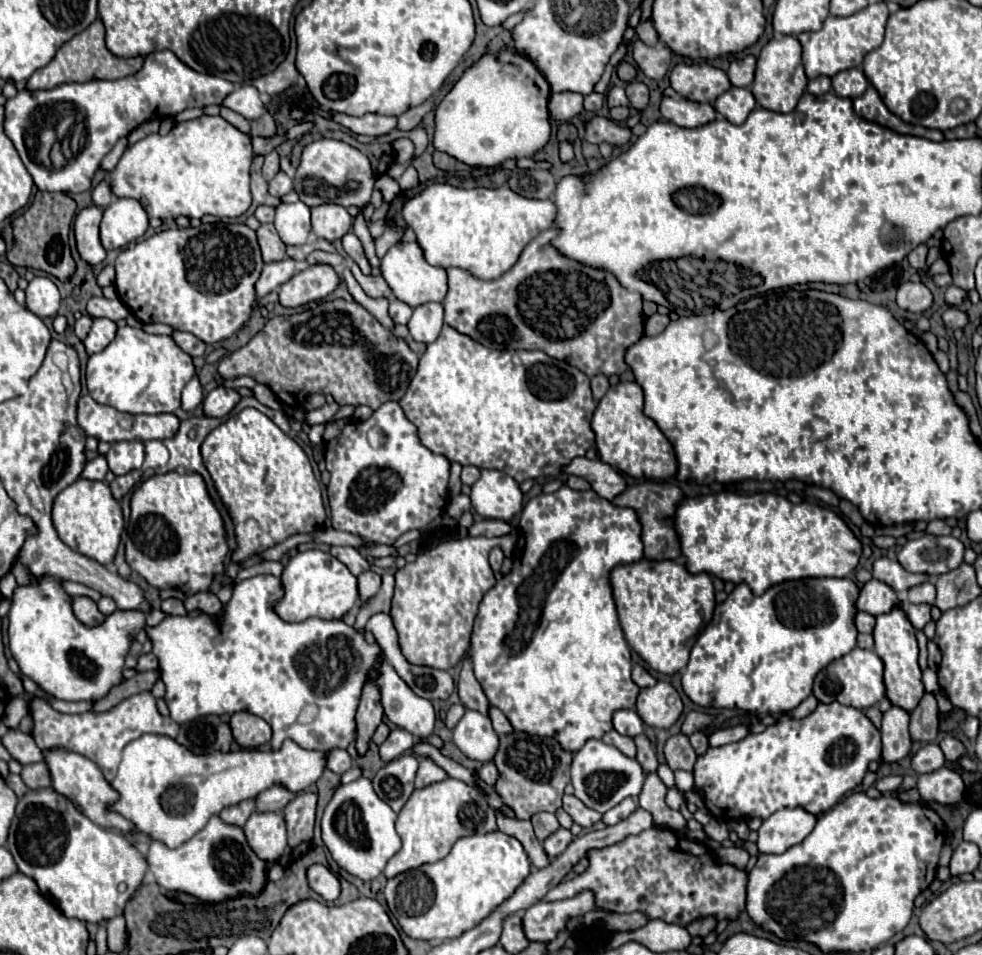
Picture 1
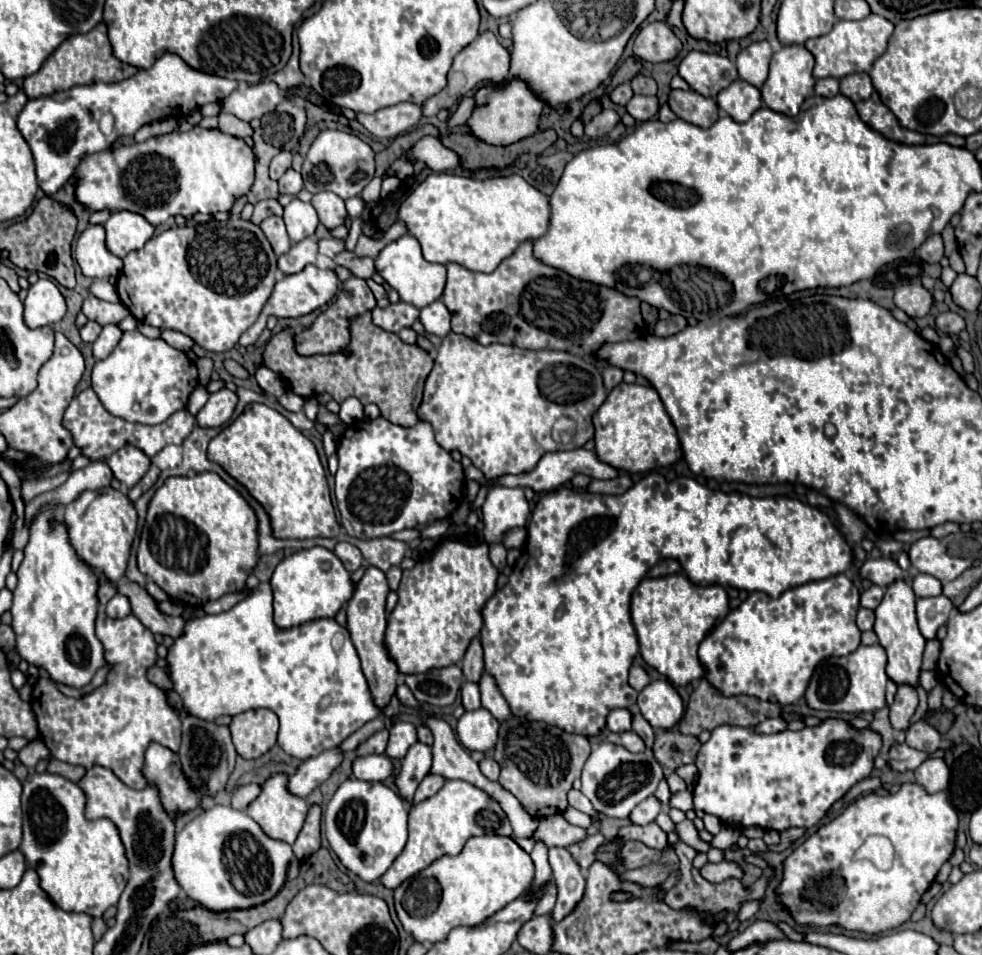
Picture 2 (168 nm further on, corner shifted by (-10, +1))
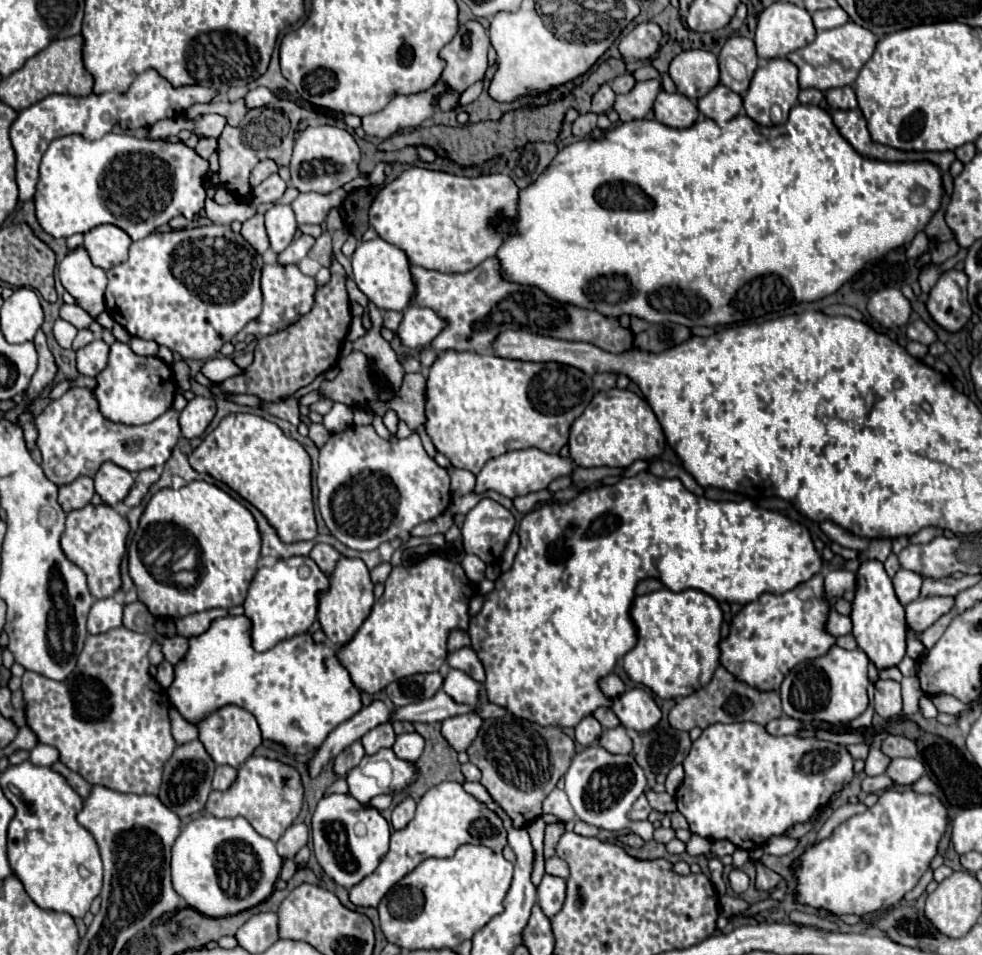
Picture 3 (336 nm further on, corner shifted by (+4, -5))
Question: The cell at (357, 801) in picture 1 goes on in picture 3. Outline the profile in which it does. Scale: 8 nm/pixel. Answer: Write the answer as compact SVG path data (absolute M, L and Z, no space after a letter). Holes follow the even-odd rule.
M332 793L318 801L318 807L312 815L312 837L314 855L324 873L338 885L350 889L370 875L388 853L390 825L376 809L364 809L362 803L358 803L352 795ZM354 827L360 827L358 835L354 833Z

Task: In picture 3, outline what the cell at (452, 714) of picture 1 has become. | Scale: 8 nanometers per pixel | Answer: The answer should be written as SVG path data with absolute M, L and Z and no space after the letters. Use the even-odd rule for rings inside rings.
M450 669L450 673L444 679L444 691L458 703L478 703L484 685L464 671Z

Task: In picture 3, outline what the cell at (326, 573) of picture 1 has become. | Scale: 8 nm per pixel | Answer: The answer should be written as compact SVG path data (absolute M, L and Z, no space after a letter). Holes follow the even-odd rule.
M290 557L276 561L272 567L260 567L244 601L244 615L250 619L252 647L256 651L268 651L284 639L306 633L316 621L318 591L324 589L328 589L328 577L310 557ZM302 565L310 569L310 575L306 579L298 573Z

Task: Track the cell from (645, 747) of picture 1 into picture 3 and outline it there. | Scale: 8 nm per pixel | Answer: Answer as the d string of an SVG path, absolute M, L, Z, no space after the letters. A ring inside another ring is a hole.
M598 707L594 713L592 713L592 717L596 717L598 719L598 723L602 725L602 727L606 727L606 729L610 729L610 727L616 727L620 721L618 721L618 717L614 715L614 711L610 709L610 707Z

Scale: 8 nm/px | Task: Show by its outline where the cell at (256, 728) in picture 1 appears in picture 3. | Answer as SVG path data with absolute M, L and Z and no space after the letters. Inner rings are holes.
M238 705L220 707L218 711L206 715L202 721L198 721L196 727L198 727L198 739L204 743L206 753L214 759L216 765L240 767L252 755L252 751L262 743L262 733L260 733L260 727L254 719L254 715Z

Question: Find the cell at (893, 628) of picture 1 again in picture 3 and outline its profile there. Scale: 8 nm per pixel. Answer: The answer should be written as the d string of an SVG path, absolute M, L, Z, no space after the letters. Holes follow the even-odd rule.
M876 559L860 563L856 571L856 593L852 601L852 635L858 647L874 661L878 671L894 667L906 655L906 617L904 607L898 601L892 581L884 571L884 565Z

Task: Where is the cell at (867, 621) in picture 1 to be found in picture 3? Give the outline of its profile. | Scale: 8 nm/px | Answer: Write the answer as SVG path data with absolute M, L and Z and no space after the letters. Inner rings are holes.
M830 609L828 613L828 619L826 619L826 631L834 637L840 637L840 635L848 635L852 631L852 621L850 617L844 617L844 615L838 615L834 609Z

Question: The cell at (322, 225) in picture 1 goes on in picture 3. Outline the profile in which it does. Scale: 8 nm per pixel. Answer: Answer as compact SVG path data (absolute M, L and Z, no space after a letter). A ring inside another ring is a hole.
M344 189L332 191L328 195L320 195L320 193L300 193L294 201L292 201L292 209L296 213L296 221L298 225L302 223L316 223L320 225L328 211L332 207L336 207L336 203L342 203L346 197Z

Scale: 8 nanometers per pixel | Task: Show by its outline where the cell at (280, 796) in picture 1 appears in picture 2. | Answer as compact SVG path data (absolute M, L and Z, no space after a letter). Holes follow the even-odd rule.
M338 747L306 759L296 769L296 773L290 775L288 791L300 799L306 799L316 787L320 787L322 781L330 777L330 773L340 765L340 761L342 761L342 753L338 751Z

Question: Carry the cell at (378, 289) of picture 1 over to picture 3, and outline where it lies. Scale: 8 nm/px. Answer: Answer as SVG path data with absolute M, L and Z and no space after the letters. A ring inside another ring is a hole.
M332 261L332 279L324 287L316 289L314 307L288 329L262 337L254 349L254 361L240 375L210 385L210 391L220 397L226 393L252 393L268 403L280 403L294 395L298 389L310 385L320 373L334 367L340 359L348 325L350 325L350 299L346 293L346 273L338 261Z

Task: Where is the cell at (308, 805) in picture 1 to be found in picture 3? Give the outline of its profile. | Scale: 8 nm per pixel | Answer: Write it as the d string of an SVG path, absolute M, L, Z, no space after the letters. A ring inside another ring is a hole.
M304 823L290 825L276 843L278 855L282 859L294 859L294 855L300 851L300 847L306 845L306 841L308 841L308 827Z

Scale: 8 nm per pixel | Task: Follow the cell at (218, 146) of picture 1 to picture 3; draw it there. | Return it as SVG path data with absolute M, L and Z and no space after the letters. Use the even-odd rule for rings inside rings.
M78 133L64 135L54 139L42 157L40 179L34 195L36 219L40 227L56 239L66 239L74 233L88 233L98 225L110 223L126 231L132 241L138 241L148 237L156 227L166 225L176 215L194 219L200 209L204 209L206 191L202 189L202 177L212 177L208 161L182 143L138 139L126 133L106 133L98 141L88 141Z

